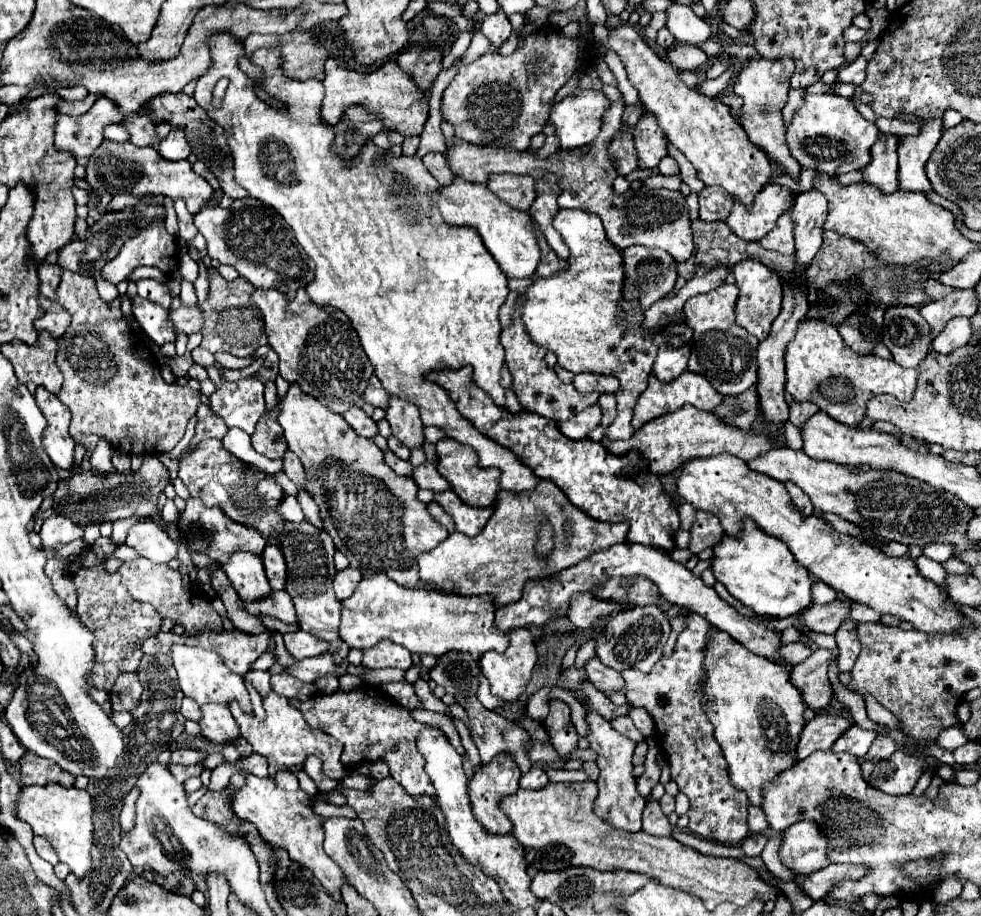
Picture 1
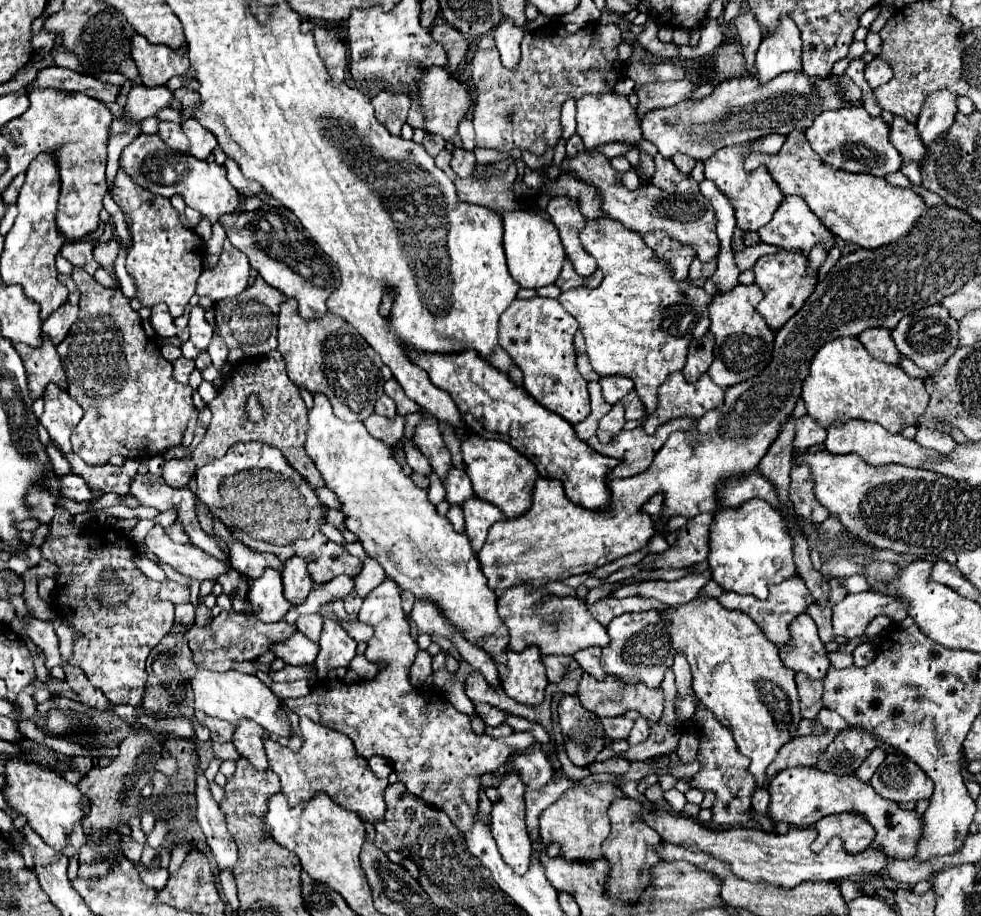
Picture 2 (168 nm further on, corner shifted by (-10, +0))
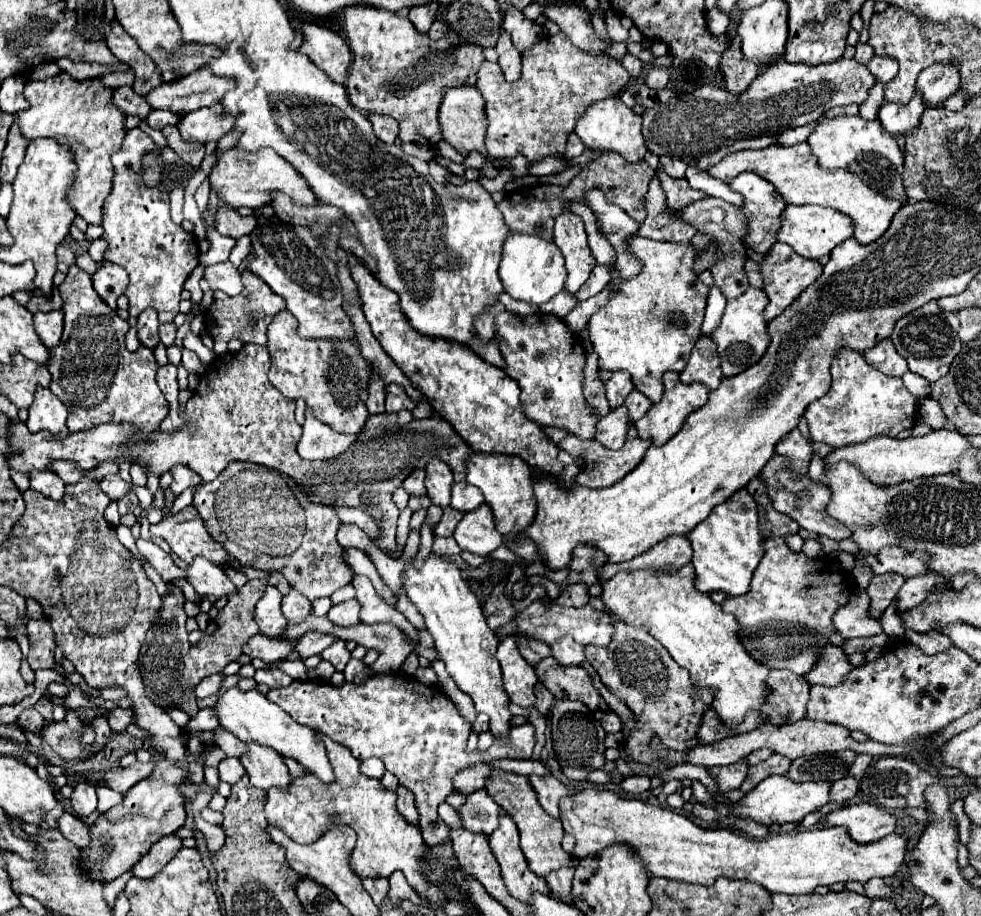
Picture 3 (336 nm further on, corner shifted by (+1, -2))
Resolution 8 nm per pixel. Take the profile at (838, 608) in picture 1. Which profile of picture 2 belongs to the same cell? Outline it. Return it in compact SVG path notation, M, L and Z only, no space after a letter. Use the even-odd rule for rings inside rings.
M866 590L860 594L848 594L840 604L834 606L832 626L836 634L852 640L862 636L868 624L880 614L890 616L896 626L908 616L902 600L882 596L882 592Z

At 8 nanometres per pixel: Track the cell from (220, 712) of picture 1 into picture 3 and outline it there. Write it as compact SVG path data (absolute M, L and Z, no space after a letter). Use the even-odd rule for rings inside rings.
M245 742L245 746L247 752L239 760L245 766L253 786L263 790L269 790L271 786L279 788L289 786L291 776L287 772L287 766L283 764L283 758L275 750L259 742Z

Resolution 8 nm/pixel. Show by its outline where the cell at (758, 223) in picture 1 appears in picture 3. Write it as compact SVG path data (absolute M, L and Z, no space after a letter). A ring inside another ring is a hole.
M789 204L781 214L781 228L777 232L777 242L789 244L797 254L817 260L829 254L837 244L847 240L853 234L851 218L839 214L837 210L823 208L823 206L793 206Z

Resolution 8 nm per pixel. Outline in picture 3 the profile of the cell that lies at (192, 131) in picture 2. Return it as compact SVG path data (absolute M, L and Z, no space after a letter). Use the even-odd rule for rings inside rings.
M199 108L185 114L177 128L185 142L207 144L225 136L231 130L231 122L227 122L227 118L215 118L215 110L211 108Z

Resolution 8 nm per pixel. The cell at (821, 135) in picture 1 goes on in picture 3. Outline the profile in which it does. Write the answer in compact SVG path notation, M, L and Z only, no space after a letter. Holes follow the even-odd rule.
M859 114L857 116L835 116L835 118L821 116L817 120L815 130L809 134L807 144L821 168L827 168L827 170L843 168L859 176L863 182L867 182L867 186L871 186L879 194L887 198L895 198L901 204L907 202L903 180L901 180L903 154L895 138L887 138L887 134L883 134L883 128L877 120L865 120Z

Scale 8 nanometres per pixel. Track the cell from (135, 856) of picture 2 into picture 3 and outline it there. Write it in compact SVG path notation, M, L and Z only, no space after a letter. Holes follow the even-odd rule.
M65 812L57 824L59 824L59 830L63 832L63 836L67 840L71 840L75 846L87 848L91 844L91 828L87 824L83 824L79 818L75 818L73 814Z

